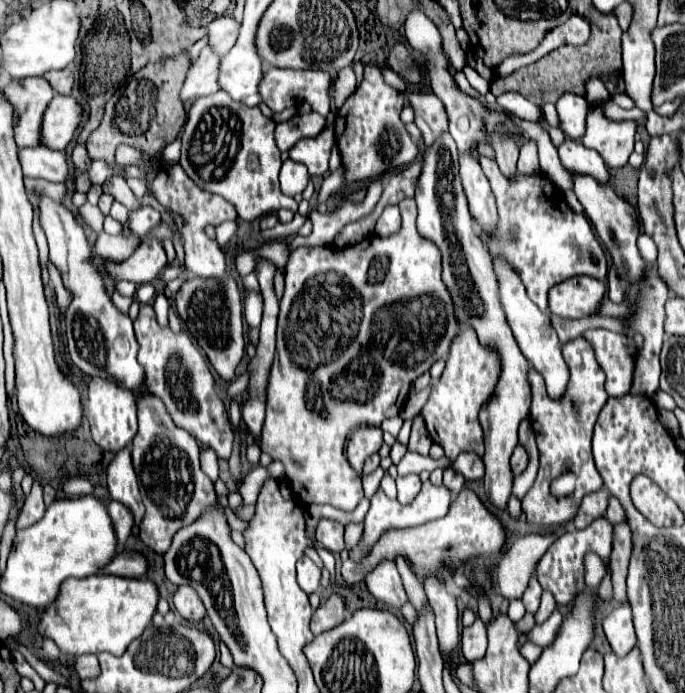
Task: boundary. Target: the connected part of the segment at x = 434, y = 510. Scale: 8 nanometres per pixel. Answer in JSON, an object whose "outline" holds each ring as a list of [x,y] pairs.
{"outline":[[[429,481],[423,483],[419,495],[413,499],[411,505],[401,505],[399,501],[391,501],[379,489],[375,493],[375,497],[370,499],[370,508],[367,512],[367,517],[365,517],[365,533],[363,533],[359,545],[351,551],[351,559],[355,559],[355,561],[361,559],[369,551],[369,547],[381,537],[381,533],[387,531],[387,529],[391,529],[391,527],[399,527],[399,529],[401,527],[415,527],[415,525],[421,525],[421,523],[427,523],[427,521],[433,521],[433,519],[443,517],[449,511],[449,503],[451,503],[449,497],[451,495],[449,495],[449,491],[443,485],[441,487],[435,487]]]}

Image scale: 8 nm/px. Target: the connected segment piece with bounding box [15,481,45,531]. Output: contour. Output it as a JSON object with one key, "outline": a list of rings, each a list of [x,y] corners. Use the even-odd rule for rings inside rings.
{"outline":[[[35,481],[31,493],[29,493],[24,500],[21,515],[19,515],[17,523],[15,523],[17,531],[21,531],[21,529],[25,529],[25,527],[31,527],[31,525],[37,523],[43,515],[45,515],[43,489],[41,485],[39,485],[39,481]]]}

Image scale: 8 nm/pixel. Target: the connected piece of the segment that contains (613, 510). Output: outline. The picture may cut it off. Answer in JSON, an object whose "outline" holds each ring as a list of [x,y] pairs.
{"outline":[[[609,497],[609,507],[607,507],[605,517],[607,517],[613,525],[625,521],[625,509],[621,507],[621,503],[619,503],[615,497]]]}

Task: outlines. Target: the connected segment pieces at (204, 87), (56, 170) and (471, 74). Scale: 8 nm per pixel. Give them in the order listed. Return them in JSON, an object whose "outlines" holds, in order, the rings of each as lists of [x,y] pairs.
{"outlines":[[[[205,47],[201,55],[195,59],[185,85],[181,89],[183,101],[195,101],[203,95],[213,95],[219,91],[217,87],[217,71],[219,71],[221,57],[213,51],[213,47]]],[[[25,147],[19,149],[19,161],[25,177],[39,177],[53,183],[67,183],[69,165],[65,151],[53,151],[49,147]]],[[[465,65],[463,67],[463,73],[467,75],[467,81],[481,93],[481,95],[485,95],[485,93],[488,93],[490,91],[490,82],[486,79],[483,79],[473,67],[469,67],[469,65]]]]}

